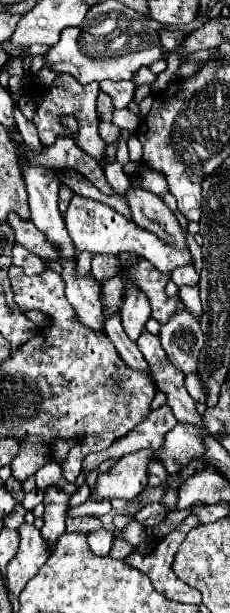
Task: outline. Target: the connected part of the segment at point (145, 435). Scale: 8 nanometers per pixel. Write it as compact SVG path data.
M161 406L159 410L151 412L147 416L145 422L137 424L137 428L131 430L127 435L117 439L107 450L103 452L95 452L95 454L89 454L85 460L83 460L83 470L85 474L89 474L91 470L95 470L103 460L109 460L109 458L121 458L129 452L135 452L135 450L143 450L143 448L161 448L163 440L165 440L165 434L177 424L173 412L169 412L167 406Z

